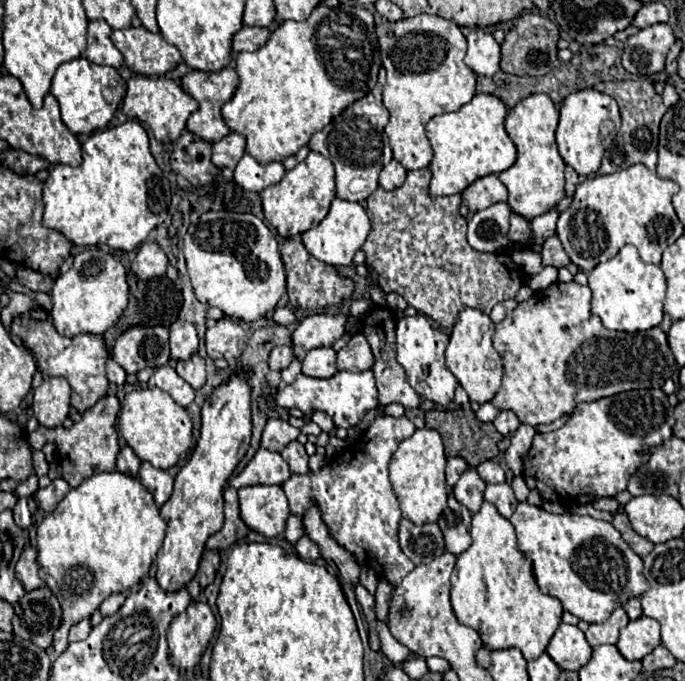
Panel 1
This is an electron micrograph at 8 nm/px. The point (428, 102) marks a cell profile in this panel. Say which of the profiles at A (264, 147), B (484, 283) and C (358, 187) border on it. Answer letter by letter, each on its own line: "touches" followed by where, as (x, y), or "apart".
A: touches (379, 45)
B: touches (417, 169)
C: touches (387, 110)

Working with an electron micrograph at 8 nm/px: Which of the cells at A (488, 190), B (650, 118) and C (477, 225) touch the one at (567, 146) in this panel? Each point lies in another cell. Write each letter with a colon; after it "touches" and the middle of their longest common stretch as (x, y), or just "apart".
A: apart
B: touches (619, 127)
C: apart

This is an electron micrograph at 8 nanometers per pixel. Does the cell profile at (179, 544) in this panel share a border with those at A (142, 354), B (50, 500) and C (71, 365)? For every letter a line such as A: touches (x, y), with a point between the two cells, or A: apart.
A: apart
B: apart
C: apart

